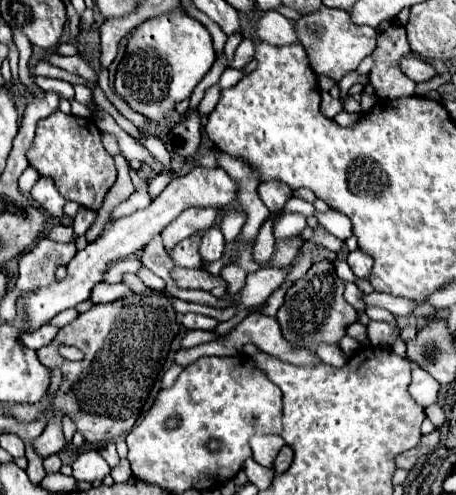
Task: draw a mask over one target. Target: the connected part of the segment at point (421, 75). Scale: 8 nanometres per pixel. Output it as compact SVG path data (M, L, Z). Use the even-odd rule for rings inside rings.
M405 56L405 58L401 60L401 70L403 70L411 80L415 80L415 82L427 82L427 80L439 76L439 72L437 72L431 64L423 62L423 60L417 58L417 56Z

